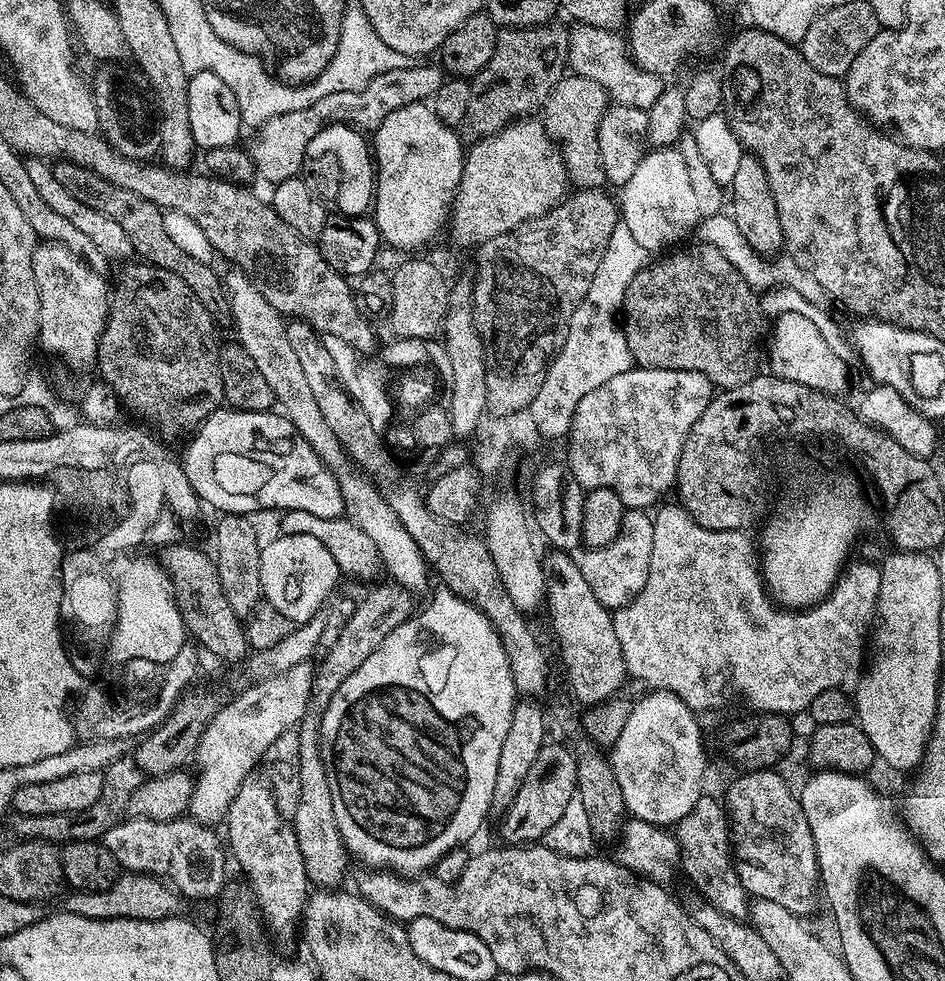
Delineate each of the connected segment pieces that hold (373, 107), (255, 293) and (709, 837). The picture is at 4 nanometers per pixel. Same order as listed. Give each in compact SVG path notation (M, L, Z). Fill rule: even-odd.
M416 62L406 68L378 74L361 92L342 90L338 94L326 94L326 98L318 98L318 102L306 110L290 110L290 114L278 114L270 118L255 133L256 141L250 144L259 179L269 180L269 185L275 186L286 178L300 176L304 161L313 147L312 139L331 124L375 130L382 126L386 118L390 118L390 114L394 114L394 110L431 101L434 93L444 84L446 73L443 67L435 63L424 63L428 62Z
M239 270L230 271L232 272L223 273L222 292L226 300L228 296L228 308L232 311L233 322L236 323L235 339L244 347L246 354L254 358L258 370L266 378L272 393L276 395L276 404L282 409L283 415L291 420L293 426L302 434L302 438L310 442L314 454L318 454L322 463L333 470L339 470L338 479L347 519L354 521L362 530L366 530L366 535L374 541L374 546L378 546L383 571L388 571L392 575L389 577L395 583L414 594L419 594L428 584L427 576L428 572L430 576L430 568L416 539L404 529L398 514L394 514L394 510L384 499L383 492L371 479L359 471L356 473L344 468L349 466L350 460L343 445L338 442L334 430L326 426L322 410L318 410L318 401L306 383L302 365L298 362L298 354L294 354L290 338L286 338L288 325L285 317L281 316L278 310L274 310L270 302L266 302L266 298L260 293L260 288L252 277Z
M709 794L701 796L697 805L675 825L674 835L680 843L682 872L697 888L699 895L713 904L722 914L744 918L748 915L750 897L744 891L742 882L736 873L734 863L734 845L730 839L730 821L723 803L720 804Z

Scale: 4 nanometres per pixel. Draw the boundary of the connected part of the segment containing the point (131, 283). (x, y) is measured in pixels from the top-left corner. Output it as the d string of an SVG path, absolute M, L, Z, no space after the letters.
M147 262L132 263L121 267L125 268L117 274L110 292L108 321L96 355L99 379L111 388L127 411L129 408L140 416L149 416L164 428L191 429L225 403L220 369L222 344L216 341L216 324L208 313L209 305L199 300L178 274Z

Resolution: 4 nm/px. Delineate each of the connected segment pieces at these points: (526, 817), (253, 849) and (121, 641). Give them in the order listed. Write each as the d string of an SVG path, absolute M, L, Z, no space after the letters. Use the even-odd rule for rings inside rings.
M545 743L544 748L534 758L534 766L526 774L522 790L514 797L514 802L499 817L500 836L505 845L528 846L547 837L550 826L566 814L566 806L576 796L576 760L563 743ZM561 744L561 745L560 745ZM564 746L564 748L563 748Z
M263 775L247 776L242 786L238 786L238 794L234 794L234 802L230 802L230 810L226 817L227 824L226 844L230 849L231 859L233 856L248 875L246 880L252 893L256 895L256 904L260 907L260 918L265 928L277 941L288 940L295 932L297 935L298 925L304 914L304 905L310 895L306 864L302 862L302 853L298 850L298 838L294 838L292 821L278 810L272 788Z
M134 558L130 562L130 570L118 584L119 619L110 632L111 644L118 648L120 656L149 659L151 663L165 658L172 660L186 643L186 631L172 593L172 581L161 565L152 560Z

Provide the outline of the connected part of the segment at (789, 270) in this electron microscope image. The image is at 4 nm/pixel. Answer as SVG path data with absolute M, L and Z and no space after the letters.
M721 212L718 215L703 217L697 224L696 236L701 243L713 245L716 249L721 250L726 260L743 274L744 280L757 292L765 292L774 287L790 288L798 290L804 300L810 304L818 301L819 298L821 299L825 295L822 288L818 286L818 282L806 274L794 262L792 256L780 254L773 260L769 260L757 255L746 238L742 237L738 224L734 222L731 215Z

